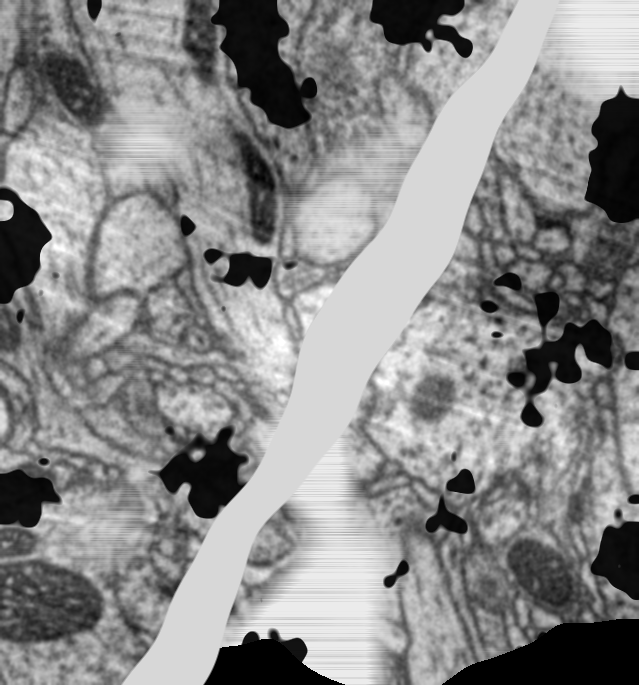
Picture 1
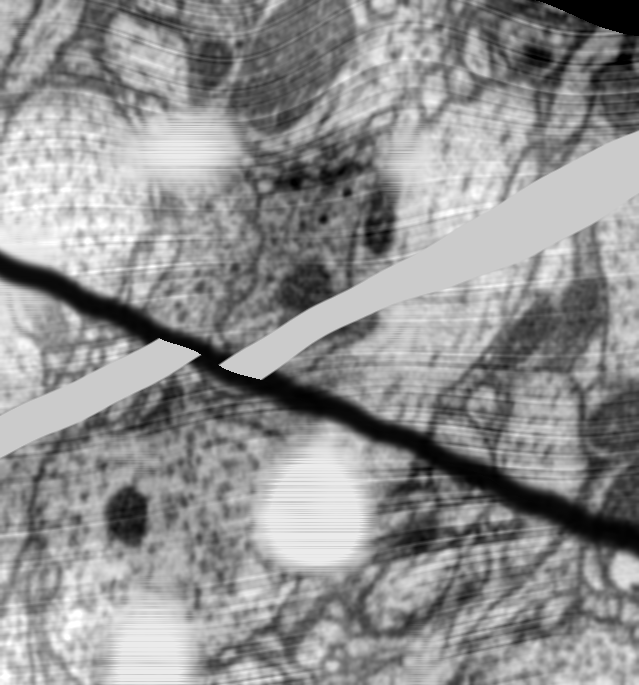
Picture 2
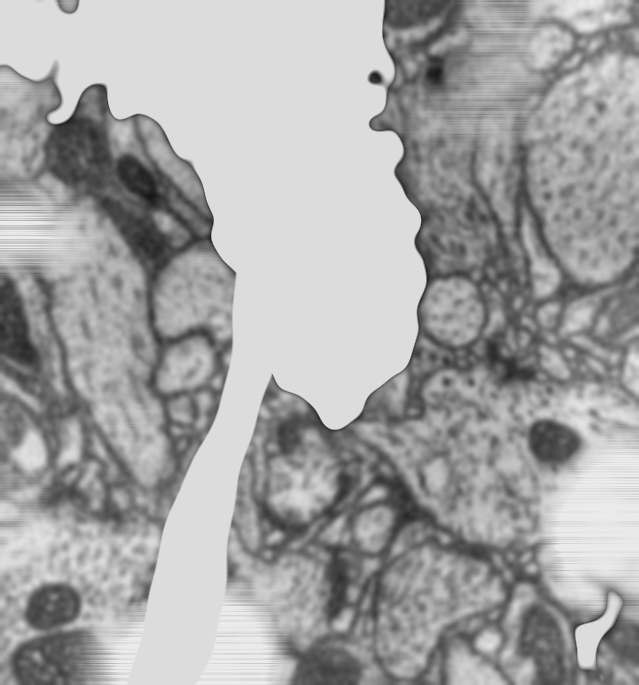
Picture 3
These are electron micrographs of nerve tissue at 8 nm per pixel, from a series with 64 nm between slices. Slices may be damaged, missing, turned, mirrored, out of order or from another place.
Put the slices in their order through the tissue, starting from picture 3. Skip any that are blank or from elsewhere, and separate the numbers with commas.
3, 2, 1

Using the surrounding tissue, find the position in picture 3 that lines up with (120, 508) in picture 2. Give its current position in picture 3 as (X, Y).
(555, 434)

